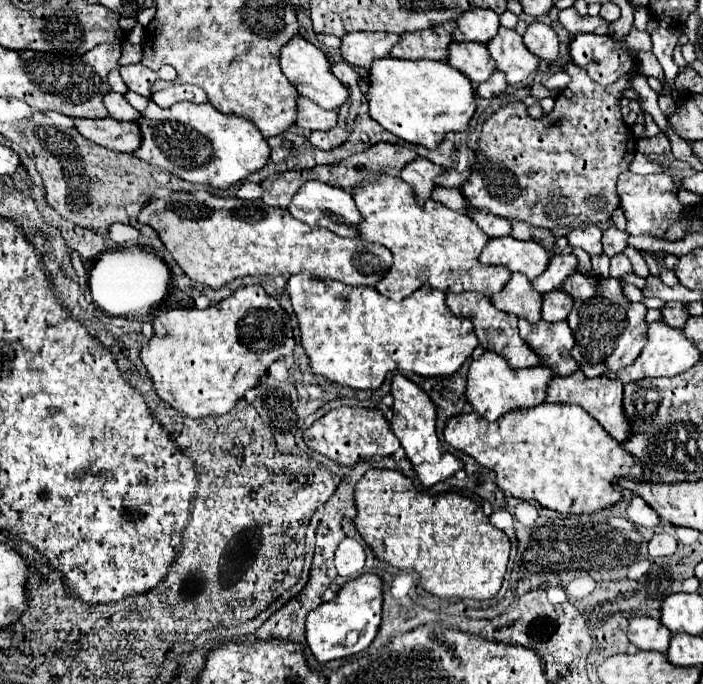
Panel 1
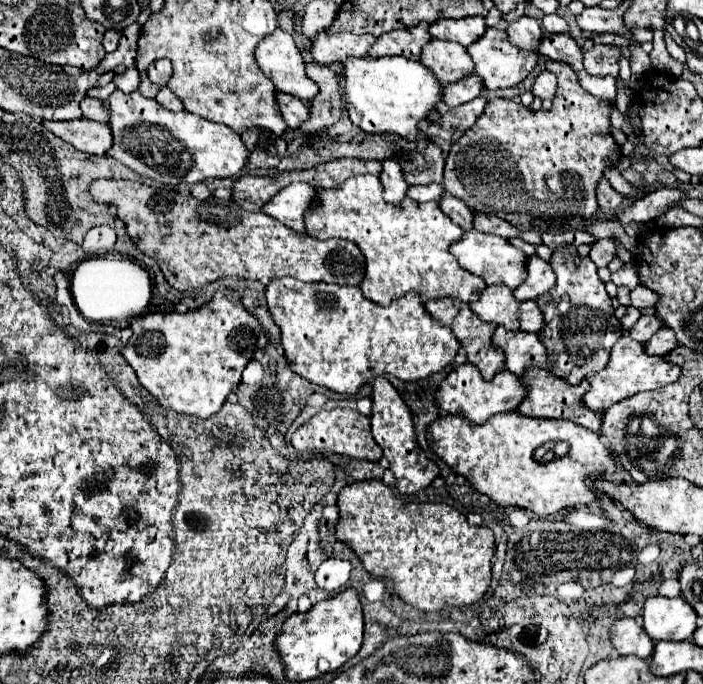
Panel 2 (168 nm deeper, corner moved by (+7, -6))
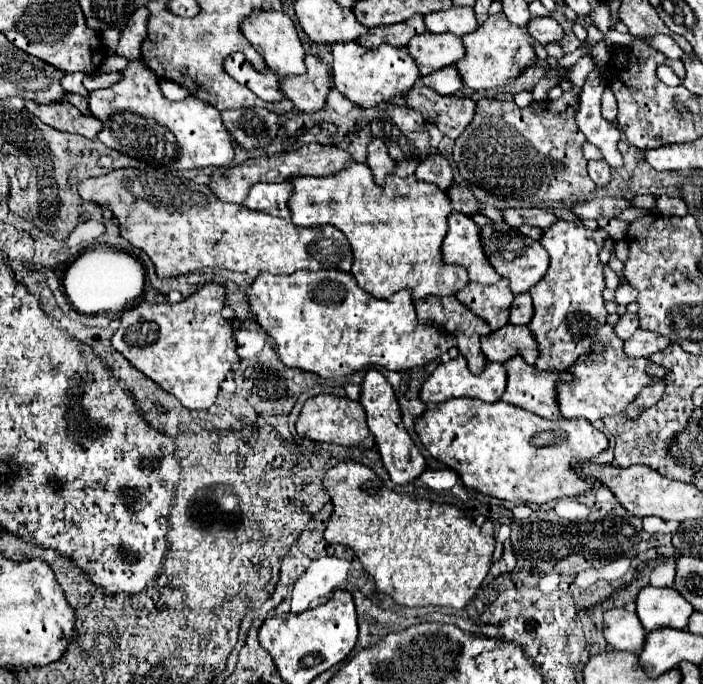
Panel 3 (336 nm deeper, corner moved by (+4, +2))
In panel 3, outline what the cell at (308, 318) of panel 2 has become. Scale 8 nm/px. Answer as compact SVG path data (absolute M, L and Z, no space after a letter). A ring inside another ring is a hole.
M300 270L288 276L276 276L270 272L262 272L248 290L250 318L266 330L266 334L276 342L278 358L292 368L300 368L304 372L314 372L324 378L340 378L354 374L366 366L382 366L386 370L410 370L414 366L424 366L436 356L448 352L454 344L452 334L444 334L434 326L418 324L416 310L412 304L412 296L408 290L400 290L392 294L388 300L378 300L364 292L352 274L340 270L320 270L308 272Z

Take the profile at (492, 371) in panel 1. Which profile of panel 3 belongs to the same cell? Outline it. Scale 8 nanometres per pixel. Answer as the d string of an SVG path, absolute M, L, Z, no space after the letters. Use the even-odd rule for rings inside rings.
M462 356L440 364L430 374L430 378L422 384L422 388L420 388L420 400L424 404L440 404L440 402L446 402L446 400L456 398L456 396L466 396L466 398L478 398L478 400L484 400L484 402L496 402L500 398L500 394L504 392L504 386L506 386L504 366L496 364L496 362L486 364L486 368L482 370L482 374L478 374L478 376L474 376L466 368L468 366L466 366L466 360Z

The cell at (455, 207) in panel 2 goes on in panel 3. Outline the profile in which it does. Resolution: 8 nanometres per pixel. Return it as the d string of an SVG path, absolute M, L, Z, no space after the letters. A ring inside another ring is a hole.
M432 152L430 158L426 158L422 164L418 164L418 172L416 172L420 178L426 178L428 182L440 186L442 190L446 190L450 184L452 184L452 168L446 160L444 154L440 152ZM424 166L430 170L424 170Z

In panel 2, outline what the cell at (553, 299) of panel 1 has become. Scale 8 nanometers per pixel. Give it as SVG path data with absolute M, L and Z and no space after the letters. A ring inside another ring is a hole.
M521 302L521 330L525 332L541 332L545 328L545 316L537 302Z

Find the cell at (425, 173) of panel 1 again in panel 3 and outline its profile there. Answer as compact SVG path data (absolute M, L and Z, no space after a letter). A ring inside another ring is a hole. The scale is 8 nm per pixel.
M372 138L370 140L366 164L372 170L374 182L380 184L380 186L384 186L384 174L394 172L394 160L388 156L388 150L386 150L384 142L380 142L380 138Z

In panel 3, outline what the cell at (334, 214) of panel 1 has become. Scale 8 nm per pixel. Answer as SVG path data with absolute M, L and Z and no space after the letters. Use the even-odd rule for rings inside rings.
M258 182L250 188L244 206L250 210L266 212L276 218L290 218L288 198L292 192L290 182Z

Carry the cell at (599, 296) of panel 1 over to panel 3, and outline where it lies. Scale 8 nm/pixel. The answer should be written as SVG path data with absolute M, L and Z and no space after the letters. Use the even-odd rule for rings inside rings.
M556 220L552 226L542 230L540 244L550 254L550 266L546 276L532 286L528 292L534 302L534 316L528 324L532 336L538 344L538 370L568 370L580 354L588 352L592 346L592 330L596 326L604 326L606 322L606 308L602 300L604 290L604 264L600 262L600 250L608 240L608 232L602 228L588 230L582 222L568 222Z

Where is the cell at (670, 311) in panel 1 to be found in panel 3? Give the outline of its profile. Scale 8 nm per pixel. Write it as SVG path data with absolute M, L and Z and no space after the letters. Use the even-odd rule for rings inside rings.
M624 312L616 326L614 326L614 334L620 338L620 340L628 340L632 336L632 332L638 330L638 322L636 322L636 314L630 314L630 312Z

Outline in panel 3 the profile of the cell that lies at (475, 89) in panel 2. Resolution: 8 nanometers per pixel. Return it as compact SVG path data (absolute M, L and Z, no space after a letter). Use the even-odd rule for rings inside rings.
M448 66L444 70L434 70L430 74L424 74L424 76L420 76L420 80L424 82L424 86L436 90L442 96L452 96L452 94L456 94L462 88L460 76L454 70L454 66Z

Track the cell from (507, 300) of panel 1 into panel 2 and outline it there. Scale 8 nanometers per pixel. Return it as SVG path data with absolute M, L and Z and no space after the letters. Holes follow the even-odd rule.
M505 284L487 286L477 302L471 302L471 310L485 322L505 326L507 330L519 330L519 300Z

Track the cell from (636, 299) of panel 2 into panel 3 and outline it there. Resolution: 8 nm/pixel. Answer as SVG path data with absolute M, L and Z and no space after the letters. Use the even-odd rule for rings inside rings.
M620 284L614 292L614 302L620 304L620 306L628 306L636 300L636 290L632 290L632 286L628 284Z

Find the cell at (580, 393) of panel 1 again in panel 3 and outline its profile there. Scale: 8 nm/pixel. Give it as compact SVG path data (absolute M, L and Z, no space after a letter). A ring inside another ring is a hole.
M510 358L504 362L508 372L508 384L500 400L530 410L542 418L560 418L556 410L554 372L540 372L528 366L522 358Z

